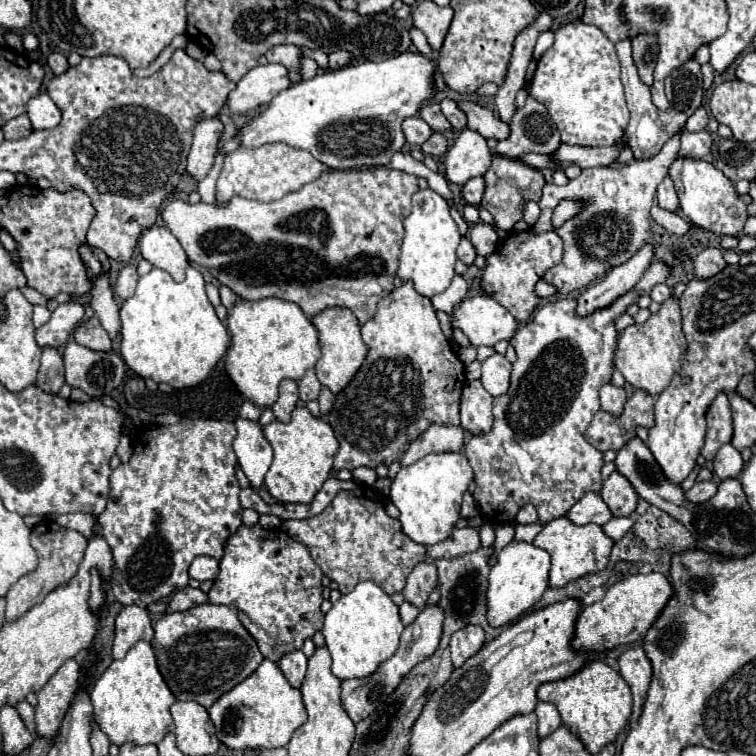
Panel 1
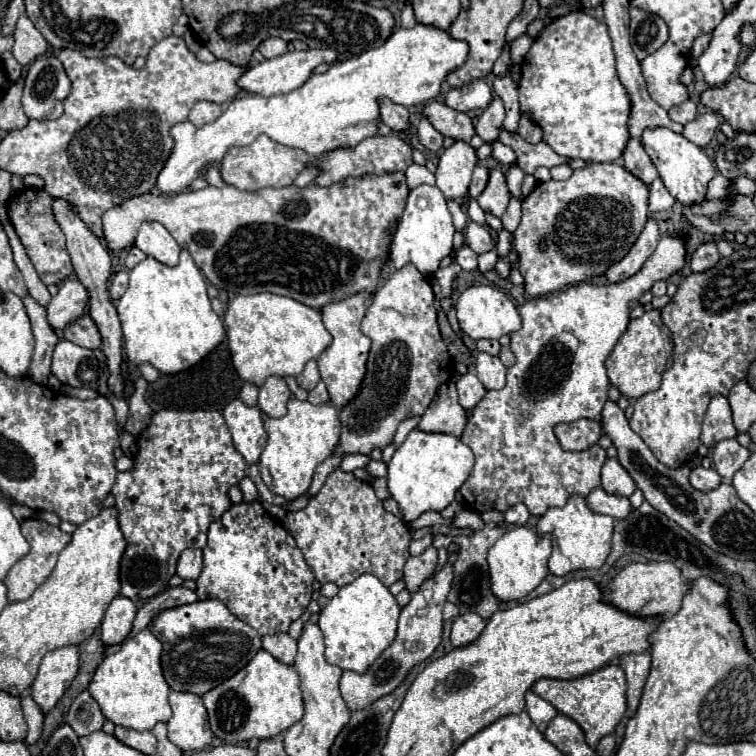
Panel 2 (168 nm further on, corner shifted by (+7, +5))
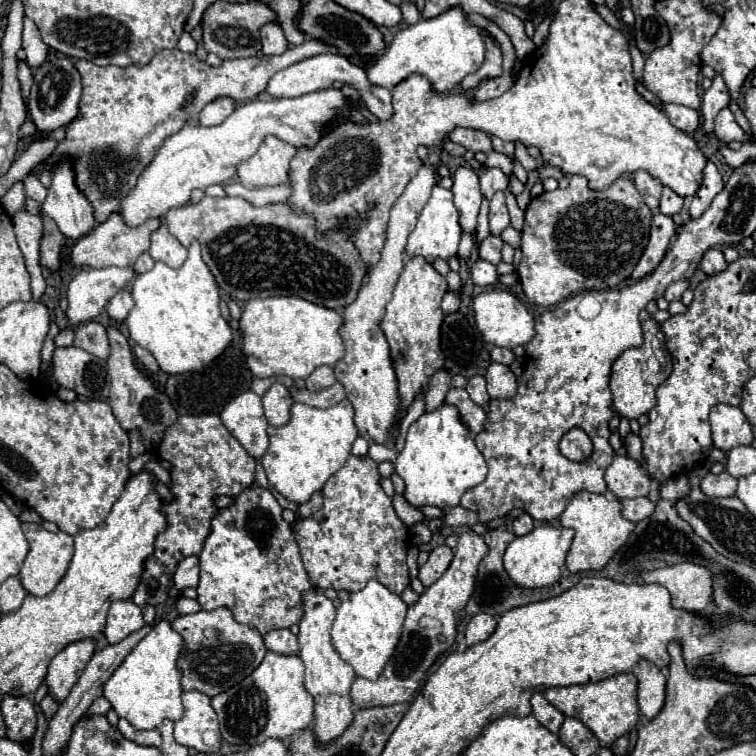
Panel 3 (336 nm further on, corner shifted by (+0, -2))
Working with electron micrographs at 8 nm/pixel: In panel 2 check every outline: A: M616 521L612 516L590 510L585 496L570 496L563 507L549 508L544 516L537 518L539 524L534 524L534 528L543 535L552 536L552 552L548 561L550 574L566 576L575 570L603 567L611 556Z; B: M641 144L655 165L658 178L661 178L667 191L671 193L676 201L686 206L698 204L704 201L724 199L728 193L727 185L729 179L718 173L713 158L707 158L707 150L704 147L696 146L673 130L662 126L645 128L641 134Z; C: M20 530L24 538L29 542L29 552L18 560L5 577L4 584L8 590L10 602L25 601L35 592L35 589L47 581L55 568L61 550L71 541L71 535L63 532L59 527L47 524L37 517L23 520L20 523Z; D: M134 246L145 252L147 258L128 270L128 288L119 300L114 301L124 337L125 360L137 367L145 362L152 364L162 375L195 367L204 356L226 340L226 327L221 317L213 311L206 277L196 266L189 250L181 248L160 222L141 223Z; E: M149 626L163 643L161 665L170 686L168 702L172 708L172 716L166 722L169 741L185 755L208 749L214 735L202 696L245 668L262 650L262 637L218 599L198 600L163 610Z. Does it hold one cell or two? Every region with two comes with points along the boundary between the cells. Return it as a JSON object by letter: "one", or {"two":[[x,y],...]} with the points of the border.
{"A":"one","B":{"two":[[717,172],[708,181],[706,191],[703,194],[704,200]]},"C":"one","D":{"two":[[182,248],[179,252],[178,261],[172,266],[166,265],[155,257],[147,256]]},"E":{"two":[[170,691],[173,689],[192,691],[201,696]]}}

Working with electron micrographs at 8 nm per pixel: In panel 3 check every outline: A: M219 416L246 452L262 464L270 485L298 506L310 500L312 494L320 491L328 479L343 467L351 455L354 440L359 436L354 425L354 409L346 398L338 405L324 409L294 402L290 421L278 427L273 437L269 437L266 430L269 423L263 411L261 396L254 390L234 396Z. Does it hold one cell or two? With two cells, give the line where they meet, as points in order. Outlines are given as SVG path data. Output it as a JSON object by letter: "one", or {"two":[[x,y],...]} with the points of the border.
{"A":{"two":[[269,437],[265,453],[257,460]]}}

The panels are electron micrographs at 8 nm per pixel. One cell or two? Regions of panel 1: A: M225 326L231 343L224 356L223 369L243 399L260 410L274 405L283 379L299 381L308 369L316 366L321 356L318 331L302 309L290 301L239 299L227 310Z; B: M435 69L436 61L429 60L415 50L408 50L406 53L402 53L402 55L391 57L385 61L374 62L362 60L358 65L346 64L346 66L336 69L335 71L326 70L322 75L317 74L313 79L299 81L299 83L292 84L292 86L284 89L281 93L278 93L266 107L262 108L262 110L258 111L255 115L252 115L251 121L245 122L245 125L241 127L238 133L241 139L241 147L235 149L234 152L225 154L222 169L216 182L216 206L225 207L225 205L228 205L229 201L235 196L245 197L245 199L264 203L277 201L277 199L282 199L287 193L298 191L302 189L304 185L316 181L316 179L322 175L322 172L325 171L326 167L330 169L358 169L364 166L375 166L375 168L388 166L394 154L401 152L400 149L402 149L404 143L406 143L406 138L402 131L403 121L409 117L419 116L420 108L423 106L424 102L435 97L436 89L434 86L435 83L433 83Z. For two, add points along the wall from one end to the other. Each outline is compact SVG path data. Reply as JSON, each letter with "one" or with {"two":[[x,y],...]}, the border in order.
{"A":"one","B":{"two":[[241,146],[256,147],[269,142],[286,142],[296,148],[307,150],[325,167]]}}

